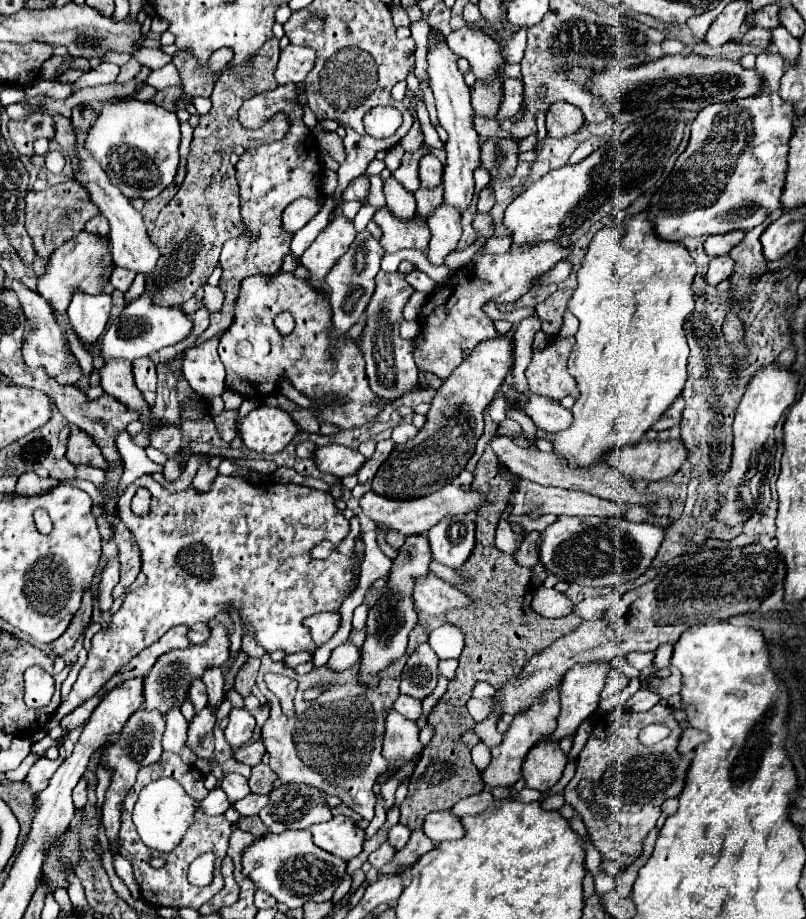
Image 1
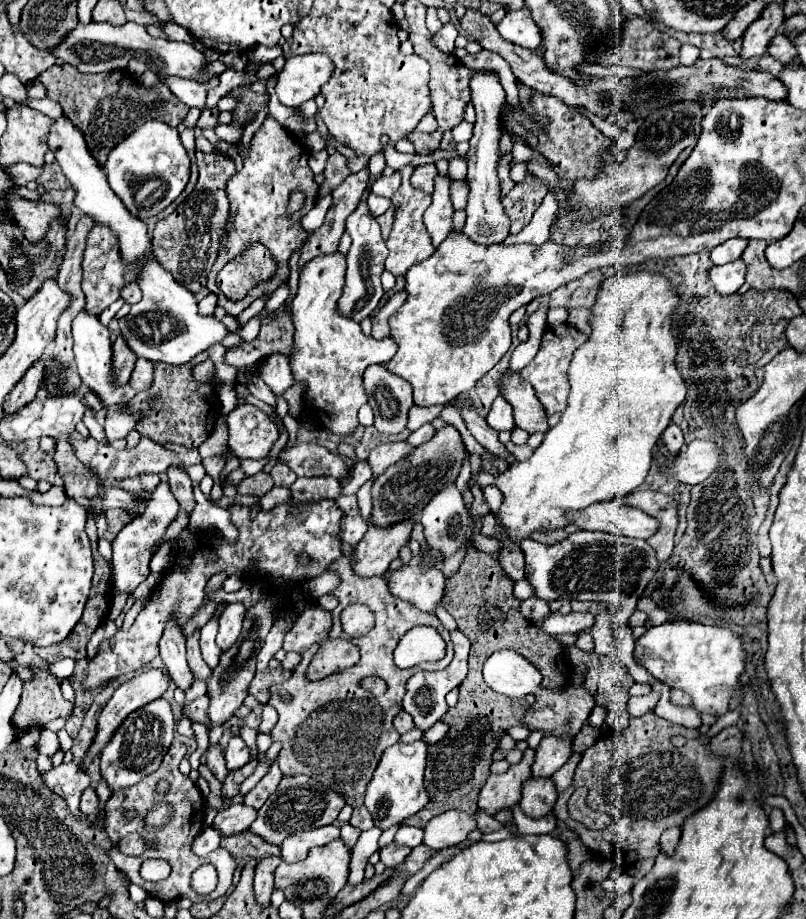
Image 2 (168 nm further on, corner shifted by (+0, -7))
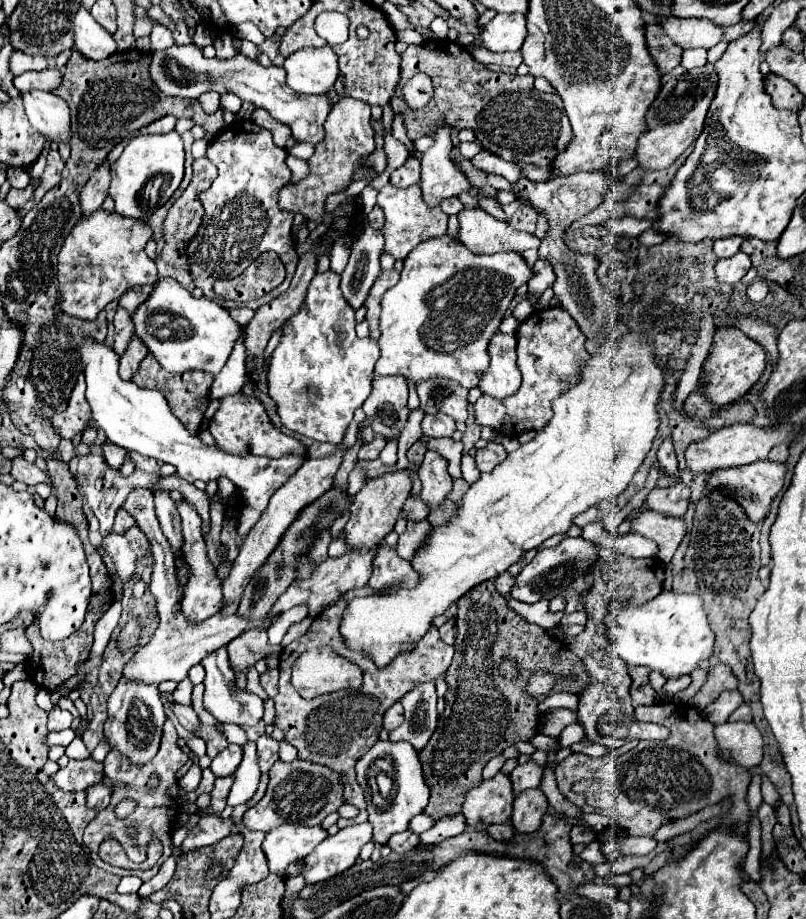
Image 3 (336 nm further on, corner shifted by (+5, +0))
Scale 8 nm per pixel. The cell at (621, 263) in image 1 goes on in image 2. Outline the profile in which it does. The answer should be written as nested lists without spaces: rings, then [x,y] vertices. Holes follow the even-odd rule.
[[[638,272],[638,274],[628,274],[628,276],[612,276],[608,280],[602,282],[600,286],[600,292],[598,292],[598,298],[596,298],[596,304],[592,308],[592,334],[590,334],[590,340],[586,344],[582,344],[574,358],[572,358],[572,364],[570,364],[570,394],[568,394],[568,406],[566,410],[562,412],[562,418],[560,422],[550,428],[544,436],[544,442],[534,450],[534,454],[520,462],[520,464],[512,464],[504,474],[500,476],[492,476],[487,472],[481,472],[475,476],[477,485],[494,485],[498,486],[498,490],[502,490],[502,496],[504,496],[504,502],[500,506],[500,510],[494,514],[496,516],[496,522],[504,528],[504,532],[494,532],[492,538],[496,538],[500,542],[500,548],[498,548],[498,554],[504,550],[504,538],[510,538],[516,546],[520,544],[520,540],[524,538],[530,538],[534,532],[552,532],[552,530],[558,530],[558,528],[566,528],[568,524],[572,524],[572,520],[566,516],[570,510],[580,510],[580,508],[586,508],[594,502],[608,502],[608,500],[614,500],[614,498],[624,498],[628,494],[632,494],[646,478],[648,470],[650,470],[650,462],[652,462],[652,450],[656,446],[656,442],[660,440],[662,432],[666,430],[666,426],[670,424],[670,418],[674,414],[674,410],[680,406],[680,402],[684,400],[686,396],[686,386],[684,386],[684,380],[680,376],[680,372],[676,370],[676,364],[674,364],[674,356],[676,356],[676,342],[674,342],[674,336],[670,332],[670,316],[674,312],[674,308],[678,306],[680,298],[670,290],[670,282],[660,276],[660,274],[654,274],[654,272]]]

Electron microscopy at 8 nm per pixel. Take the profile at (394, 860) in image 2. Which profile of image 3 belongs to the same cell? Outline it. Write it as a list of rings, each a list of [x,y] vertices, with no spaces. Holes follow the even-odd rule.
[[[411,831],[395,833],[395,835],[391,835],[391,839],[387,843],[387,847],[393,853],[407,853],[407,851],[411,851],[417,845],[419,845],[419,835],[417,833],[411,833]]]

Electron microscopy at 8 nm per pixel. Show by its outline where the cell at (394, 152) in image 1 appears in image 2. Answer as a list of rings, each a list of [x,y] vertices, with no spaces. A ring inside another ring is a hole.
[[[412,166],[402,168],[400,174],[402,174],[402,186],[390,198],[392,208],[394,208],[394,228],[392,228],[392,232],[390,232],[388,240],[386,240],[386,246],[390,250],[390,254],[386,258],[386,270],[392,272],[394,276],[406,274],[416,262],[428,258],[434,252],[432,240],[430,240],[430,236],[428,236],[428,232],[424,228],[424,220],[422,220],[424,210],[430,206],[430,196],[426,192],[420,192],[420,190],[416,190],[416,188],[410,186]]]

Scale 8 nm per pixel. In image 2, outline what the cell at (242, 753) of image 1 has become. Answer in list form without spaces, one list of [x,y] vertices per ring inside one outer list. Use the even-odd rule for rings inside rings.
[[[250,760],[244,768],[240,768],[240,770],[236,770],[236,772],[230,772],[228,776],[226,776],[226,780],[224,780],[224,784],[222,784],[222,794],[224,794],[224,798],[234,798],[234,796],[238,796],[240,794],[240,784],[254,772],[254,768],[256,768],[256,760]]]

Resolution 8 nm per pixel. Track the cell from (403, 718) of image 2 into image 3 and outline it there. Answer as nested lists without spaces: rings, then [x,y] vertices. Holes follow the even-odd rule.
[[[395,703],[393,707],[387,709],[387,713],[385,713],[385,717],[383,717],[383,727],[385,727],[387,731],[393,731],[393,729],[397,729],[401,723],[403,723],[403,707],[401,707],[401,703]]]

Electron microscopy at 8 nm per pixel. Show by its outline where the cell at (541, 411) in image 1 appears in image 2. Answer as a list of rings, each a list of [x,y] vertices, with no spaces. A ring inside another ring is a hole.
[[[506,370],[498,380],[498,388],[500,388],[500,394],[504,396],[504,400],[512,406],[518,428],[522,428],[530,434],[548,430],[546,412],[544,412],[542,404],[538,402],[534,388],[526,380],[522,380],[522,376],[518,372]]]

